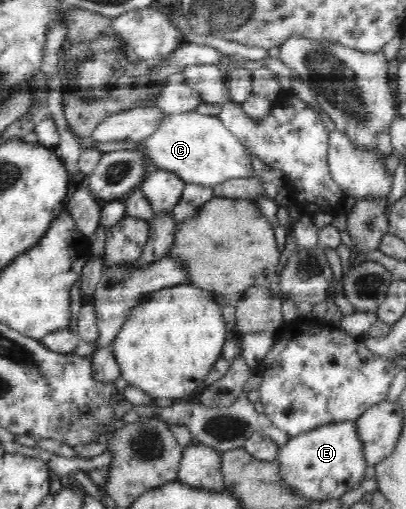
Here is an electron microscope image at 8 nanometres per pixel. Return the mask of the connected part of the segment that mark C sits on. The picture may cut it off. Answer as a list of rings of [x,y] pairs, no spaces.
[[[195,110],[164,114],[155,133],[144,139],[141,146],[148,163],[172,171],[186,183],[213,187],[227,179],[257,175],[251,166],[252,155],[224,123],[217,116],[203,115]]]

